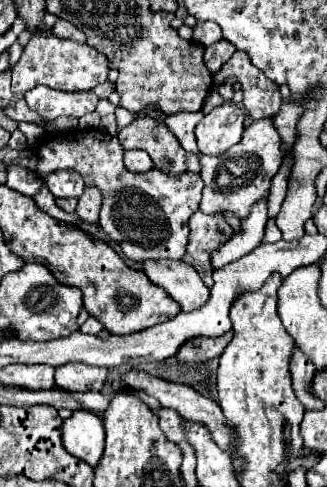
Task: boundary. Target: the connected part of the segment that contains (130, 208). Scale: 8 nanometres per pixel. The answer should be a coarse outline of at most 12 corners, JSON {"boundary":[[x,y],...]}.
{"boundary":[[97,129],[39,145],[37,173],[103,193],[101,229],[133,261],[181,259],[203,181],[131,173]]}

